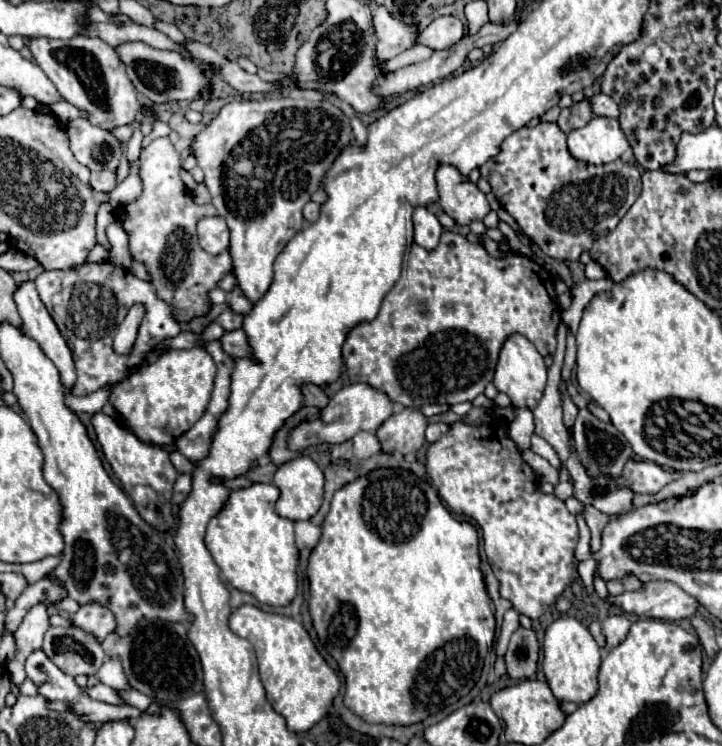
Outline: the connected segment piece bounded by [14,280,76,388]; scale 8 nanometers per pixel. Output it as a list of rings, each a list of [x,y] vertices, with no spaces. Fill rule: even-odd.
[[[32,280],[22,282],[16,288],[14,302],[16,302],[16,308],[22,316],[22,328],[26,330],[28,336],[32,336],[32,340],[36,340],[40,344],[42,352],[58,368],[62,384],[66,388],[70,388],[76,380],[72,352],[70,352],[66,340],[62,338],[62,334],[58,332],[58,328],[56,328],[52,316],[48,314],[46,306],[38,298],[38,292],[36,292],[36,286]]]

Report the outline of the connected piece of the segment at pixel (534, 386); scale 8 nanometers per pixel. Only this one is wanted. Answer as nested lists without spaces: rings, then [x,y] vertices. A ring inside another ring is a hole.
[[[512,334],[506,338],[506,342],[500,350],[498,364],[496,364],[494,386],[500,392],[506,392],[514,406],[534,408],[538,404],[538,400],[542,398],[544,386],[546,386],[546,364],[544,364],[544,358],[540,356],[540,352],[534,348],[534,344],[528,338],[524,338],[522,334]]]

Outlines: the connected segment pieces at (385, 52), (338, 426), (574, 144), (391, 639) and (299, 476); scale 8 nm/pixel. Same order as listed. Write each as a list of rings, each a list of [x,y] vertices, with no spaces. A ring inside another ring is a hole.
[[[384,4],[374,8],[374,30],[378,36],[378,56],[382,60],[392,60],[418,44],[416,24],[398,20]]]
[[[350,384],[338,390],[314,420],[300,422],[288,432],[288,448],[300,452],[316,444],[342,444],[358,432],[376,432],[376,428],[386,418],[390,418],[390,414],[392,402],[388,400],[388,396],[384,396],[384,392],[368,388],[368,384]]]
[[[594,116],[584,128],[568,134],[568,152],[588,164],[608,164],[630,148],[616,118]]]
[[[374,470],[352,484],[346,484],[336,492],[330,504],[330,512],[322,524],[322,536],[318,546],[312,550],[308,568],[310,580],[310,616],[314,630],[318,634],[320,644],[326,652],[336,660],[340,672],[346,680],[344,706],[370,724],[392,724],[392,726],[410,726],[418,724],[424,718],[440,712],[444,706],[458,702],[466,696],[480,678],[484,656],[494,642],[494,612],[490,606],[490,598],[484,586],[484,578],[480,572],[480,556],[478,556],[478,532],[470,522],[456,520],[440,502],[436,490],[422,478],[414,476],[408,470]]]
[[[300,456],[276,470],[274,486],[280,490],[276,512],[282,518],[310,520],[322,504],[324,474],[312,458]]]

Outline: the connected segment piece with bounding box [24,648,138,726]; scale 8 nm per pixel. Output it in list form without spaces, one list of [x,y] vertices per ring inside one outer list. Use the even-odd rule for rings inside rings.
[[[40,648],[40,650],[34,650],[34,652],[26,658],[24,668],[26,668],[28,678],[38,686],[38,694],[40,694],[40,696],[44,696],[46,700],[60,700],[60,702],[68,704],[68,710],[70,710],[74,716],[78,716],[80,720],[88,722],[88,724],[102,726],[102,724],[106,724],[106,722],[118,722],[118,720],[122,720],[124,716],[136,716],[136,712],[138,712],[138,710],[132,708],[132,706],[114,706],[114,704],[106,704],[106,702],[92,700],[92,698],[88,696],[88,692],[86,692],[82,686],[78,686],[76,680],[74,680],[70,674],[62,672],[56,664],[52,664],[52,660],[44,654],[42,648]]]

